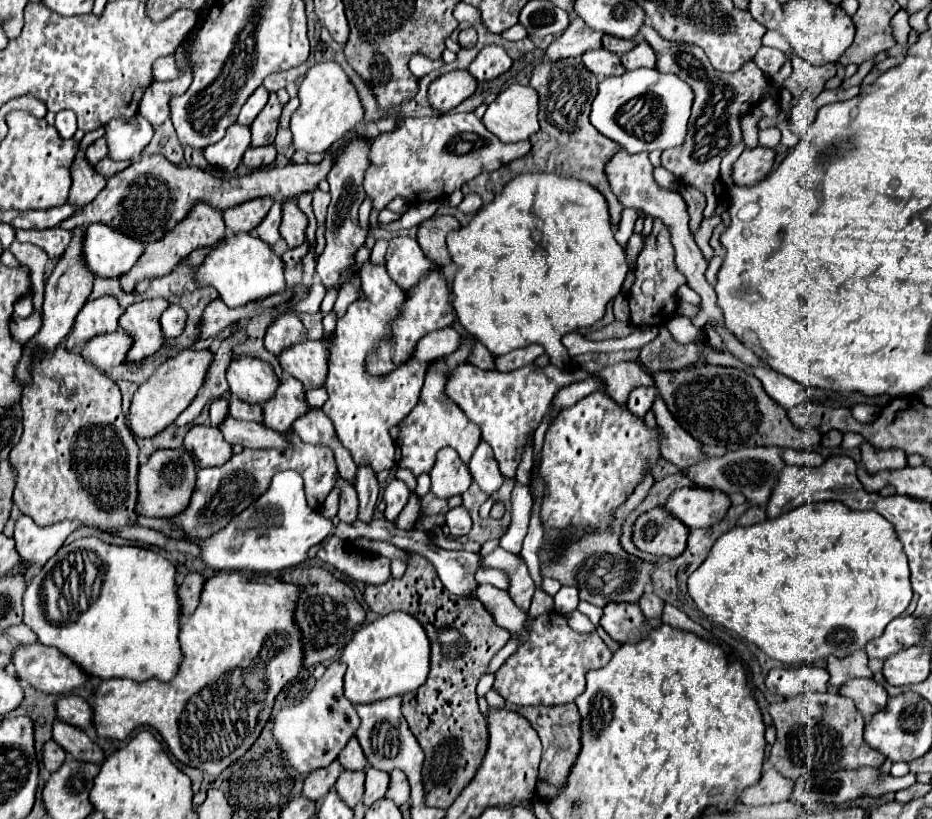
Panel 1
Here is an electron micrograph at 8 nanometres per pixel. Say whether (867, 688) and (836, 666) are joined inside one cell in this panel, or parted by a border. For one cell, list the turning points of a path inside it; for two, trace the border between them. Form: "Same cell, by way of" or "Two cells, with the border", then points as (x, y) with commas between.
Two cells, with the border (837, 692), (844, 684), (846, 684), (846, 682), (849, 682), (850, 680), (860, 678), (873, 678)

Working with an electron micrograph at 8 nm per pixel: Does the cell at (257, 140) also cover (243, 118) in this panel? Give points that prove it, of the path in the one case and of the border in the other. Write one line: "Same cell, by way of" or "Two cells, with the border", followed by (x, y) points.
Two cells, with the border (250, 127), (256, 116), (262, 111), (262, 108), (268, 103), (269, 93)

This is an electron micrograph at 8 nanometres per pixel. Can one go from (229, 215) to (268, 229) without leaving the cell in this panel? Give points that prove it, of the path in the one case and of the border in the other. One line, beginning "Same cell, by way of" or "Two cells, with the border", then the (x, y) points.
Two cells, with the border (254, 233), (260, 222), (268, 215), (270, 208), (276, 200)

